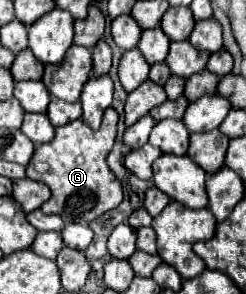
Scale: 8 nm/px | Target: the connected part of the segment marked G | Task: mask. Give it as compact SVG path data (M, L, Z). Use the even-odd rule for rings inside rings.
M106 108L100 130L92 130L84 120L74 120L56 128L52 142L36 148L30 164L26 166L26 176L48 184L52 190L50 200L42 204L44 214L58 214L64 222L92 222L122 202L122 182L106 164L106 156L114 146L116 124L116 110ZM40 164L44 164L44 172L38 168Z

